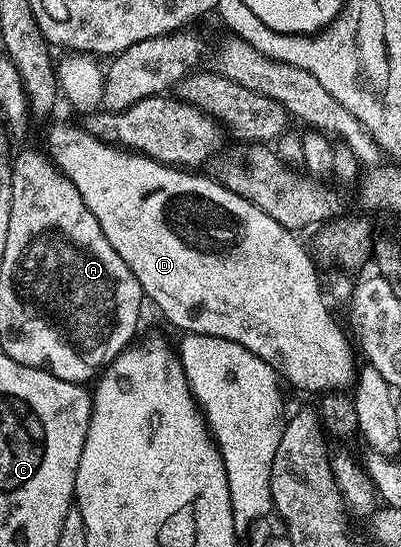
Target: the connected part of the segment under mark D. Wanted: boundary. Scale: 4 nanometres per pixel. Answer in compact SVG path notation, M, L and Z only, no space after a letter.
M83 127L78 128L52 128L48 132L48 144L52 147L50 159L70 182L82 194L82 202L98 218L98 226L102 226L102 234L114 246L114 250L130 266L134 278L138 278L141 293L148 296L154 303L158 304L163 310L165 316L172 322L176 328L181 328L181 333L187 334L210 334L220 338L230 338L232 342L238 342L250 350L250 354L258 354L262 362L266 362L281 377L284 376L296 388L301 388L304 392L316 392L323 394L325 392L339 393L341 390L348 390L353 387L357 377L358 363L356 356L352 353L352 344L347 336L336 326L335 320L328 314L328 304L324 301L325 289L320 289L320 282L316 278L316 266L312 262L311 256L302 245L296 241L297 233L290 228L282 227L270 214L258 210L246 198L242 198L237 192L231 192L225 188L219 179L211 180L208 176L195 176L192 170L181 170L176 166L161 164L160 161L152 159L143 154L129 154L119 147L109 143L104 143L98 137L89 134Z

